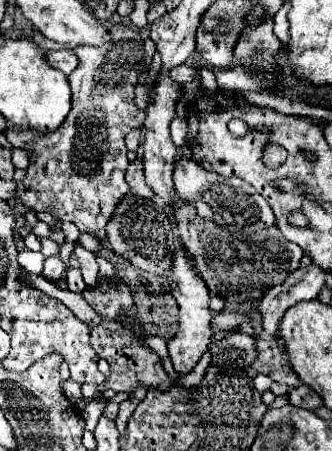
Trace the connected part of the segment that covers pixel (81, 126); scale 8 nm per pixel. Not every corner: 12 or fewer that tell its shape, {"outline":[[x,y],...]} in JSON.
{"outline":[[141,33],[75,47],[73,107],[17,197],[105,245],[129,191]]}

